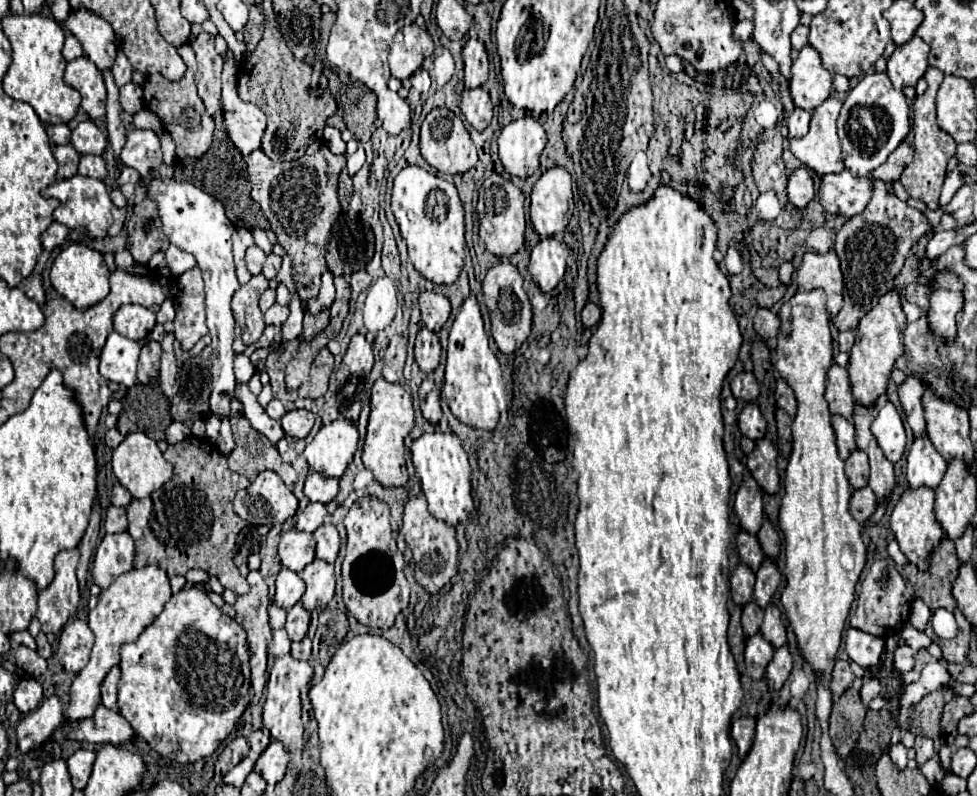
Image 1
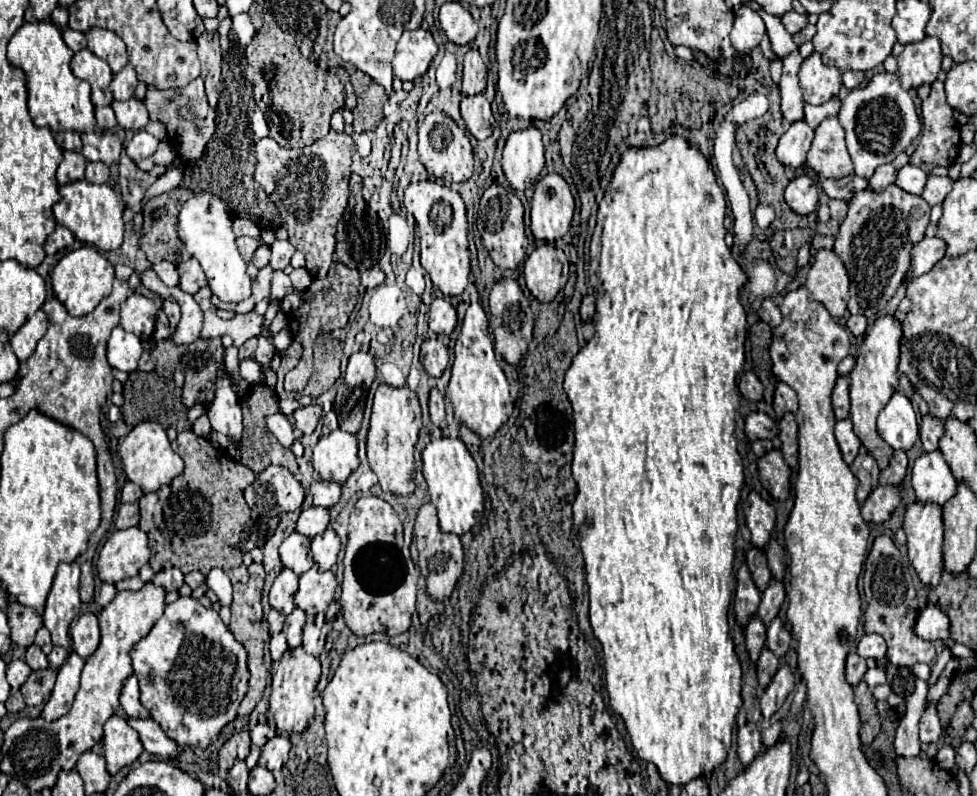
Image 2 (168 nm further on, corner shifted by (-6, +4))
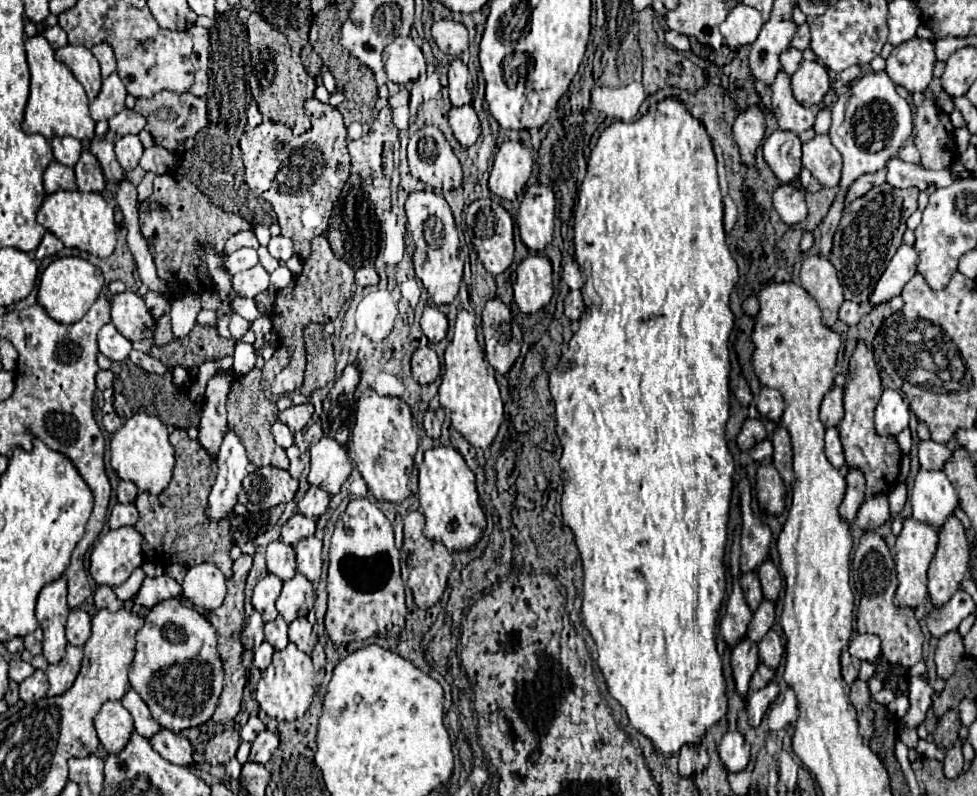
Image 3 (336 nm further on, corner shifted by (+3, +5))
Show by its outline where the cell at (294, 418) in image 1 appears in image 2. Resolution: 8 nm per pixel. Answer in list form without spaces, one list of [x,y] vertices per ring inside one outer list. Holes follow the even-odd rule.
[[[307,405],[307,407],[299,407],[293,415],[291,415],[291,423],[293,427],[297,427],[301,433],[313,433],[317,427],[317,421],[321,417],[321,407],[319,405]]]

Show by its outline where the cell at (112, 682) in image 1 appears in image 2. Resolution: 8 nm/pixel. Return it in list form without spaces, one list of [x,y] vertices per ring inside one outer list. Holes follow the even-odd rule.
[[[131,675],[125,681],[123,693],[121,693],[121,707],[127,713],[127,717],[135,717],[135,719],[147,719],[149,717],[149,711],[139,701],[139,685],[137,685],[135,675]]]

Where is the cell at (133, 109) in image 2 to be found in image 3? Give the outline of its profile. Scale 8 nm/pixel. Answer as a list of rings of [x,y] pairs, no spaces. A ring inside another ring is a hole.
[[[124,108],[116,116],[112,116],[108,122],[110,122],[110,130],[116,132],[118,136],[138,134],[146,124],[146,120],[136,110],[130,110],[130,108]]]

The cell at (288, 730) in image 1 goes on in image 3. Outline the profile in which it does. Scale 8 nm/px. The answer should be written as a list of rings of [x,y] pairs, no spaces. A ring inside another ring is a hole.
[[[288,644],[284,650],[274,652],[272,664],[262,670],[262,678],[256,688],[256,700],[260,704],[260,710],[264,710],[270,718],[276,718],[278,722],[292,722],[296,718],[302,718],[308,706],[312,704],[314,696],[314,667],[308,654],[300,652],[296,644]]]

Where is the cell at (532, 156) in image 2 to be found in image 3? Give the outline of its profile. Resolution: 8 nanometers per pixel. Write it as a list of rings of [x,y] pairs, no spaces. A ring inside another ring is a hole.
[[[508,140],[500,146],[490,172],[490,192],[502,200],[516,200],[530,178],[534,160],[520,140]]]

